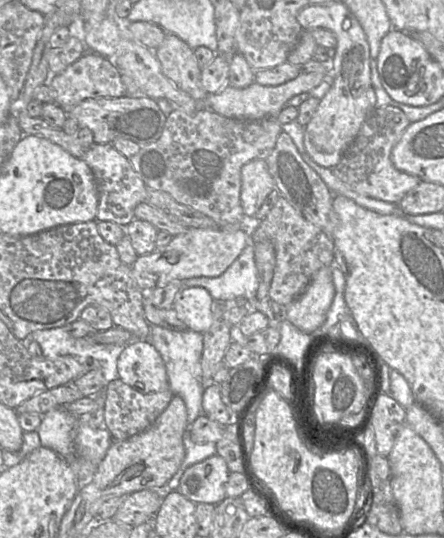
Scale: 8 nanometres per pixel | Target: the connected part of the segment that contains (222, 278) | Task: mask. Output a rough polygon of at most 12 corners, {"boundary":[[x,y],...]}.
{"boundary":[[253,242],[220,276],[194,277],[183,288],[207,289],[215,301],[245,297],[249,312],[275,319],[259,284]]}

